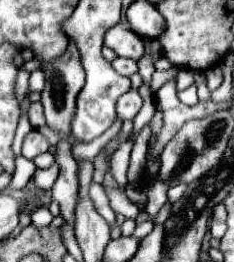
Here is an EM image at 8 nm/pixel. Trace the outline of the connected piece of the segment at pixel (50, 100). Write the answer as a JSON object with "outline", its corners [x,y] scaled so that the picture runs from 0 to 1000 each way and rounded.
{"outline":[[[295,153],[286,191],[226,221],[192,252],[192,336],[175,351],[175,397],[192,412],[201,481],[295,511],[295,466],[321,420],[321,374],[363,321],[363,282],[346,290],[346,214],[329,176]]]}

